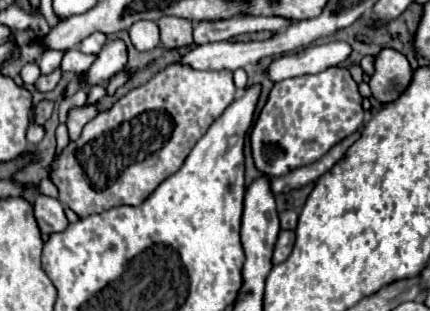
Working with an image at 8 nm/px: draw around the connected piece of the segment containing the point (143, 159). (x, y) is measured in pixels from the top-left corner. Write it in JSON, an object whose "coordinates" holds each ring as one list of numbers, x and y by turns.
{"coordinates":[[170,64,154,78,150,78,144,86,130,90,110,110,100,112,92,122,88,122,80,138,74,142,76,150,62,150,58,156,54,156,52,164,48,166,48,178,58,186,58,200,74,210,80,218,122,204,140,206,160,182,164,182,184,164,194,144,206,134,210,124,234,102,234,98,236,88,232,84,232,72,202,72,188,68,186,64]]}

